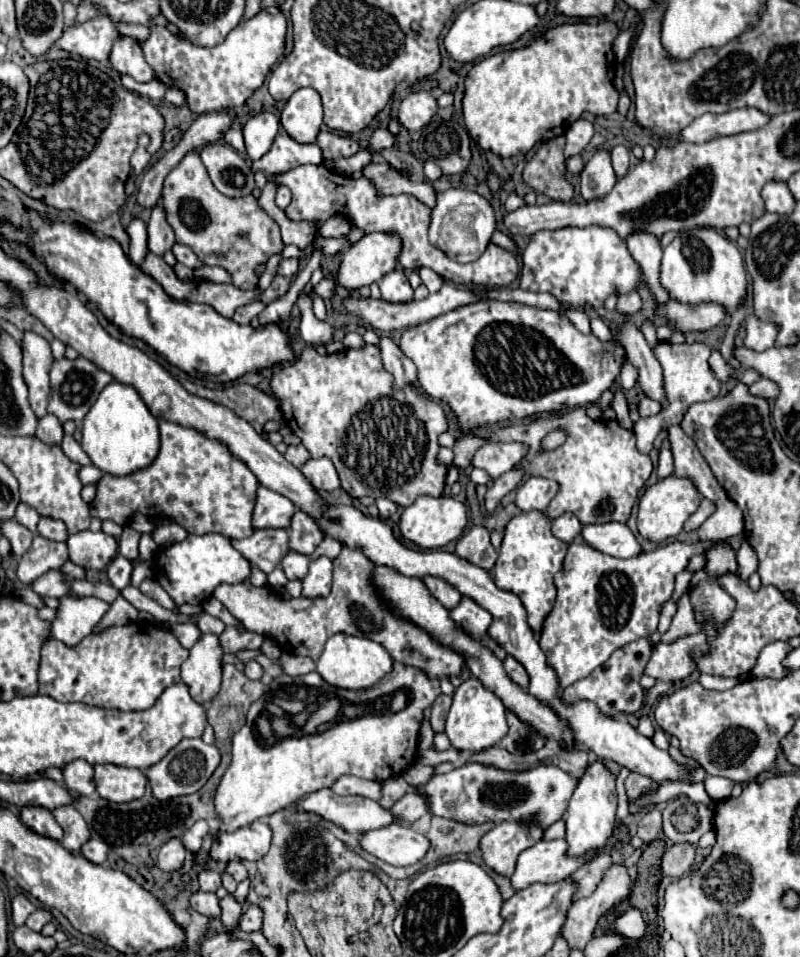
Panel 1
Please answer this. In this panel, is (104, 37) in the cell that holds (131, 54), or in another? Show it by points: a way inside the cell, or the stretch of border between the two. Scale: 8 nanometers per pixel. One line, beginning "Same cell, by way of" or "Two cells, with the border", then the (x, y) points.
Two cells, with the border (107, 63), (113, 45), (115, 44), (115, 41), (118, 38), (121, 38), (122, 36)

